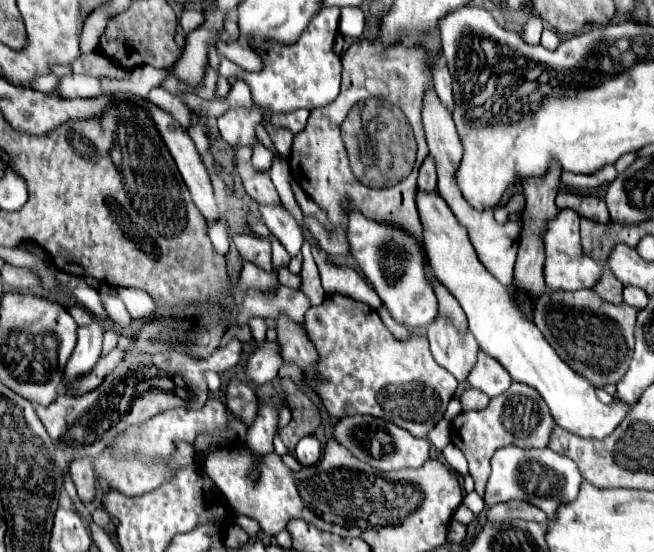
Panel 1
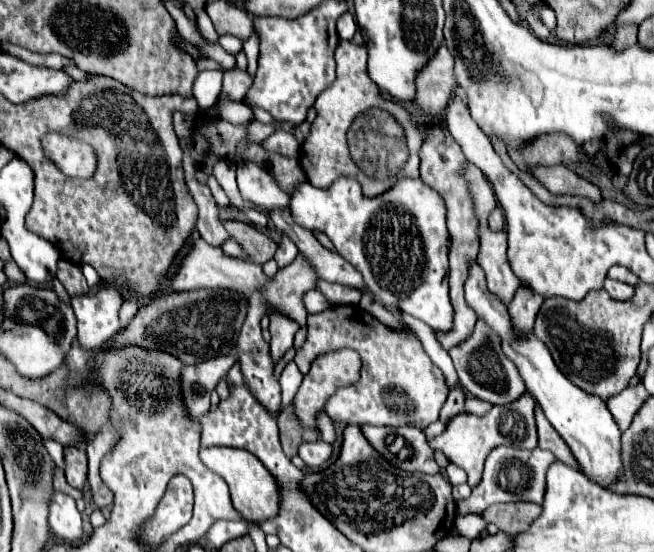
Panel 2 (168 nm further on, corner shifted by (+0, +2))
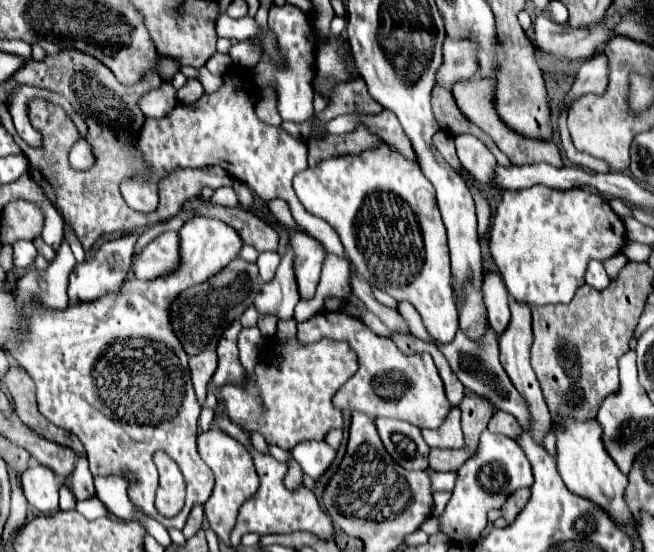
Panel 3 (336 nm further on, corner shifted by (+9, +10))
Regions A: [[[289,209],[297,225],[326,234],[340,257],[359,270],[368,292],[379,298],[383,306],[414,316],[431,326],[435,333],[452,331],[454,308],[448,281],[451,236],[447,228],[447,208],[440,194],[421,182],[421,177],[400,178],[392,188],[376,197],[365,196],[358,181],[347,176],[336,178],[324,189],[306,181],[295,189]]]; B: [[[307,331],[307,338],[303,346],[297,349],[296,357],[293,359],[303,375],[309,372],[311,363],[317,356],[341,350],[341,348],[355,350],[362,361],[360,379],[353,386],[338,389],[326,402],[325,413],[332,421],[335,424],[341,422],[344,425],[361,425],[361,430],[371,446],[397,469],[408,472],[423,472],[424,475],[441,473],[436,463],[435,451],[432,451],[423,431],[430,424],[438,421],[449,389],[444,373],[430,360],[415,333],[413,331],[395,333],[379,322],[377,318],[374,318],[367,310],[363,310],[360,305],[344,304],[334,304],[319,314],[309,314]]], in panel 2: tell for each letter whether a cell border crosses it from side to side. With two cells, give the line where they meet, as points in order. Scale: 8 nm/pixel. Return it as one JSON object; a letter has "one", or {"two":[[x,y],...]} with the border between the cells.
{"A":"one","B":{"two":[[361,425],[366,423],[377,426],[415,425],[423,430]]}}

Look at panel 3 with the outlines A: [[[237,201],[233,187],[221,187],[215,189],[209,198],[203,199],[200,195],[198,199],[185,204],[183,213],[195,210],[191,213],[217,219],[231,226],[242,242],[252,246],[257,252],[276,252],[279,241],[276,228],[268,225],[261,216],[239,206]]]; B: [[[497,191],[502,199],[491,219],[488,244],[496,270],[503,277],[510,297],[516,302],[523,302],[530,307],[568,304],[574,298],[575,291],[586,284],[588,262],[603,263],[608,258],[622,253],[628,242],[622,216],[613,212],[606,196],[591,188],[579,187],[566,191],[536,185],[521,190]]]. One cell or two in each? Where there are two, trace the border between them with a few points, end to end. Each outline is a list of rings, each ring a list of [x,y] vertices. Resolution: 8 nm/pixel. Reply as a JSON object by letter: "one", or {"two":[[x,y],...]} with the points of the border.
{"A":{"two":[[198,199],[216,205],[238,206]]},"B":"one"}

